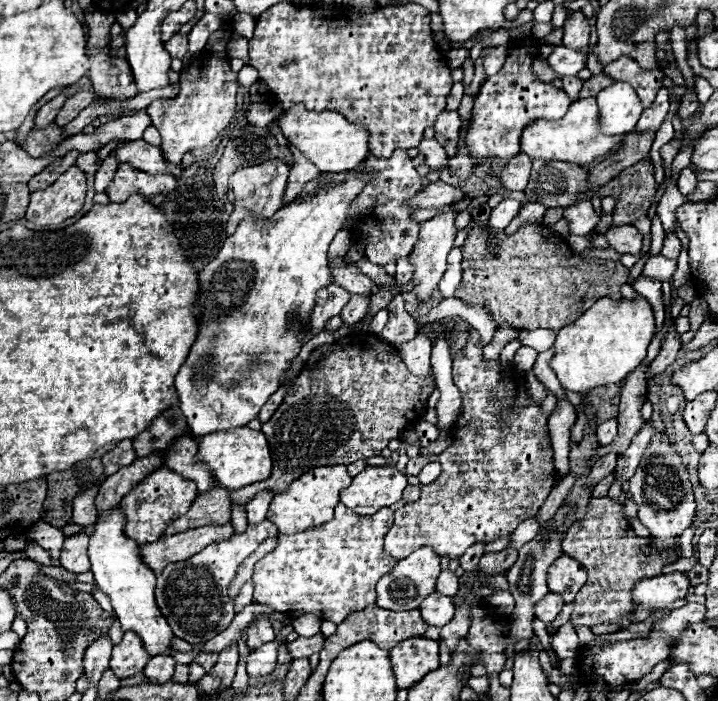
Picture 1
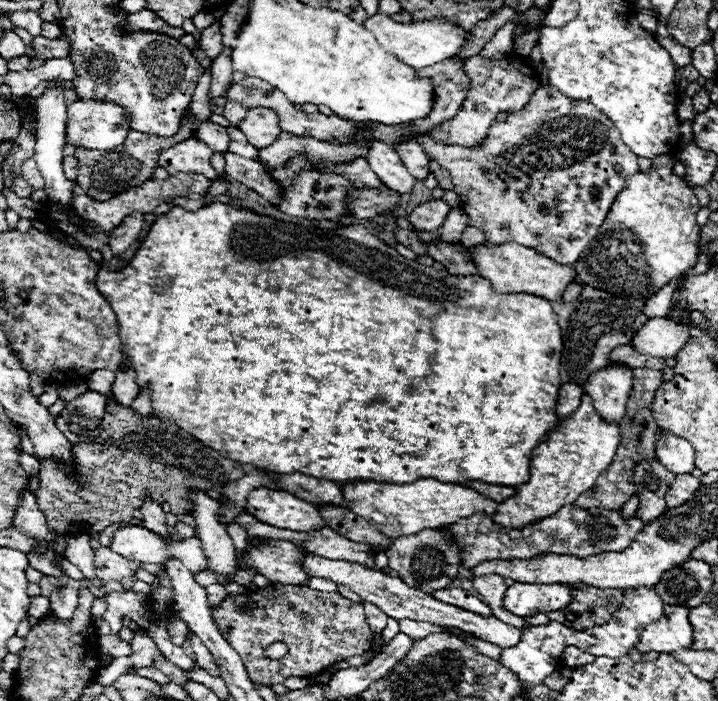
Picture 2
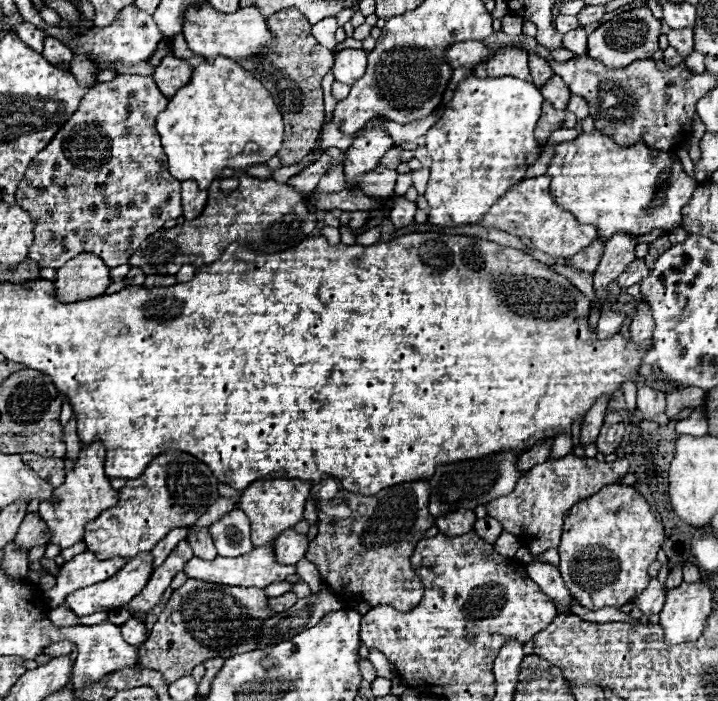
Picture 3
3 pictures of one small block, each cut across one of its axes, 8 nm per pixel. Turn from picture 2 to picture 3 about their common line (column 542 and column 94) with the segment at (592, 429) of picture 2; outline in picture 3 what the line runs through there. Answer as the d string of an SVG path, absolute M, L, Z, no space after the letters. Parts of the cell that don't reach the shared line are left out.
M94 440L92 444L82 446L76 462L70 462L68 458L64 462L66 462L66 482L54 490L56 504L40 502L40 508L38 508L42 520L46 522L48 530L52 532L50 542L60 544L62 550L82 540L84 526L90 520L94 520L98 514L102 514L104 510L118 504L118 492L110 486L110 478L104 474L104 446L102 446L102 442Z

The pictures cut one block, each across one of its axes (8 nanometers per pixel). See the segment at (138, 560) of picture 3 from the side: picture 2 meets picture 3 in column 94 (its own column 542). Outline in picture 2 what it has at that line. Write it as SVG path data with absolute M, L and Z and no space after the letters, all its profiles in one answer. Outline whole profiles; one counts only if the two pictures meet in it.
M514 582L504 594L504 608L516 616L534 616L538 612L562 610L572 602L568 584L522 584Z

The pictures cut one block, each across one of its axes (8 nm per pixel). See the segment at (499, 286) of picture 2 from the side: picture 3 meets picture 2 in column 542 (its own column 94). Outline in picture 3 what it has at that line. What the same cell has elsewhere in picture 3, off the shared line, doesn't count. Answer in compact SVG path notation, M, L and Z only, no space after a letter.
M80 254L56 270L54 288L60 302L82 302L94 296L102 296L110 286L110 268L94 254Z

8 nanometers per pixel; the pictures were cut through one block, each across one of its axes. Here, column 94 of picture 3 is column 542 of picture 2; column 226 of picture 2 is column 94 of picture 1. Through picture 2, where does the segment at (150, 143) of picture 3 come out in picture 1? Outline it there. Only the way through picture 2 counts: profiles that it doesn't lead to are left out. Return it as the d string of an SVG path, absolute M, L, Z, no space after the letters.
M82 90L82 92L78 92L76 96L72 96L72 98L68 98L68 100L64 102L64 106L62 106L62 110L58 112L54 124L66 126L70 120L74 120L74 118L76 118L86 106L90 106L94 100L96 100L94 90Z

